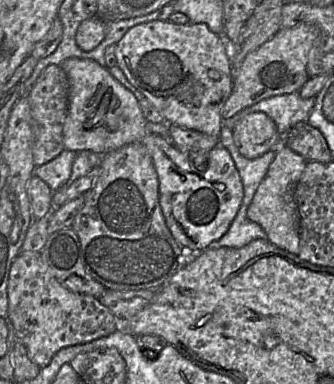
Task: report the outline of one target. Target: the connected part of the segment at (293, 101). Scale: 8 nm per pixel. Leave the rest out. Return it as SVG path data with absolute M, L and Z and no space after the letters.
M298 92L272 96L245 108L228 119L222 119L222 125L232 130L245 115L263 112L275 123L278 133L283 136L298 122L307 122L314 106L315 97L304 99Z

